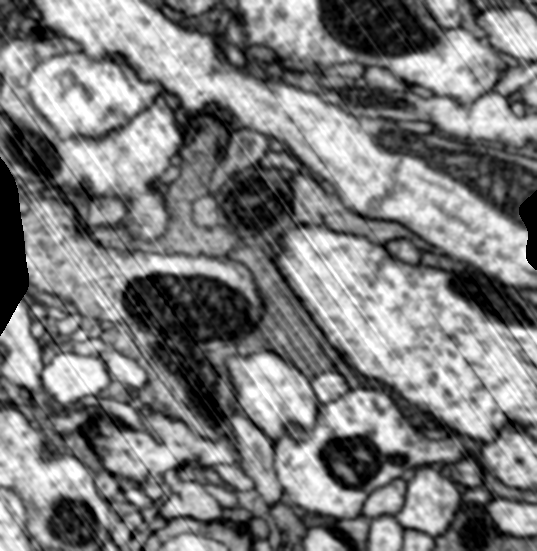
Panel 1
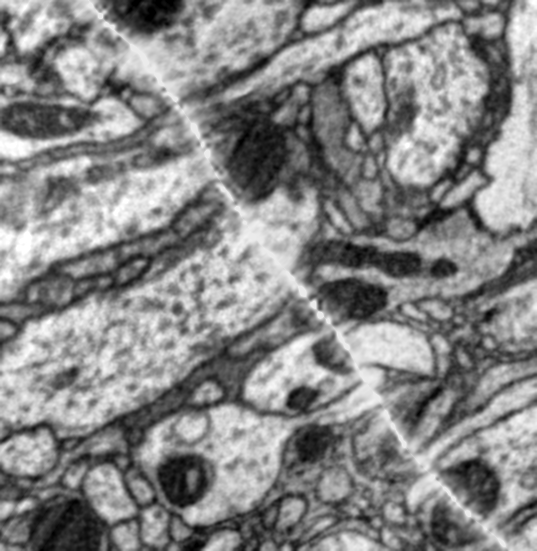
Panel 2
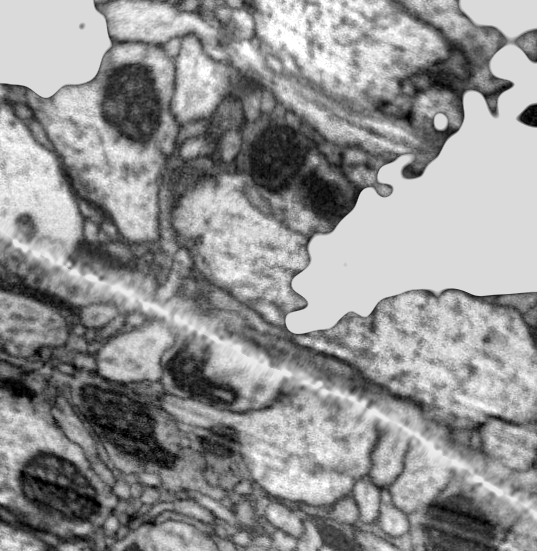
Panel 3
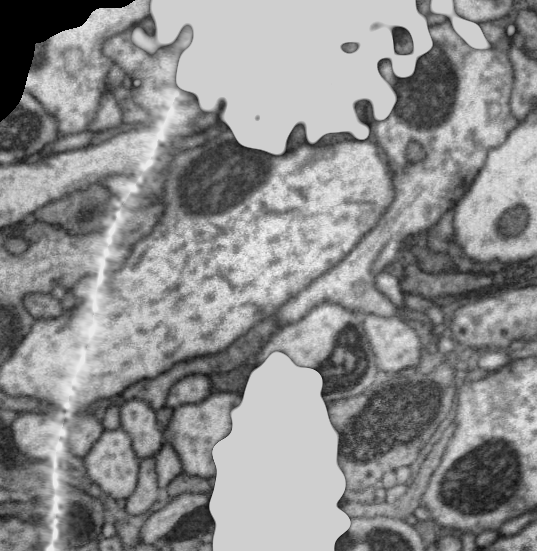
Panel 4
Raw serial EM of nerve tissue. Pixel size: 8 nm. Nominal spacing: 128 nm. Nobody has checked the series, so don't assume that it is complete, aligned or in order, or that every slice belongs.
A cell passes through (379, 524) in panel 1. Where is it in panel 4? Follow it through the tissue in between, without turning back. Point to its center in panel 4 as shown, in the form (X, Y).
(168, 465)

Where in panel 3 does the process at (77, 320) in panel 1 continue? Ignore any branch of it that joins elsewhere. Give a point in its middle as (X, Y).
(92, 317)

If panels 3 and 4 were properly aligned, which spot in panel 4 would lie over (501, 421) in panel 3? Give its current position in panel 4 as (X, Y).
(42, 422)

